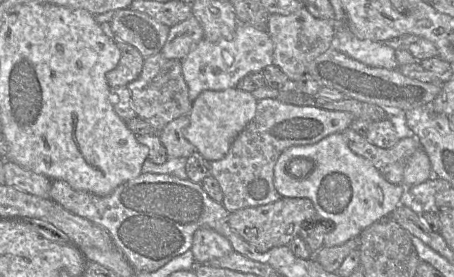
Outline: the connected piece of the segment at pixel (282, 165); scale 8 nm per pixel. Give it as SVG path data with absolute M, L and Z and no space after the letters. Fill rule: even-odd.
M333 133L317 143L283 150L274 166L273 184L282 197L308 198L312 201L319 219L332 223L324 235L323 246L333 247L359 236L378 220L390 217L393 210L405 201L407 188L431 177L431 164L422 148L416 150L407 161L402 184L392 184L369 160L351 151L342 133ZM295 158L306 158L312 163L289 165L286 172L286 165Z

